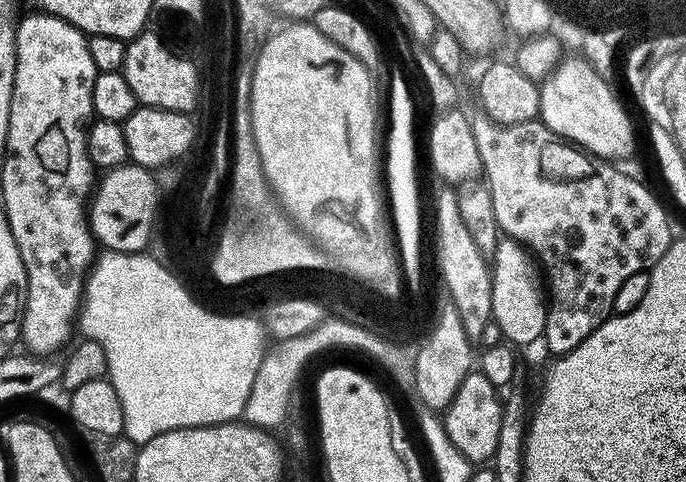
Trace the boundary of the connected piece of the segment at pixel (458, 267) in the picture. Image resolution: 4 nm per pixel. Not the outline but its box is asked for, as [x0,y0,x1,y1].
[436,195,492,342]

